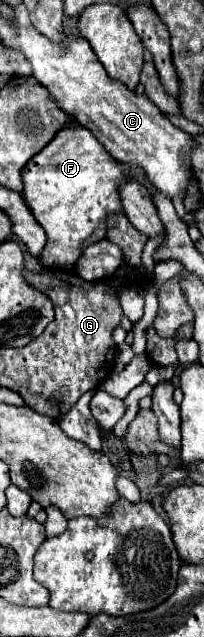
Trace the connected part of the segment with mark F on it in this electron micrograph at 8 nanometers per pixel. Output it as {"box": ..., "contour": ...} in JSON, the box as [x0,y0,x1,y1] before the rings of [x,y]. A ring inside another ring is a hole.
{"box":[22,123,128,269],"contour":[[[70,123],[28,161],[22,171],[24,201],[48,235],[48,247],[40,257],[44,267],[72,269],[84,249],[108,233],[108,217],[122,211],[120,187],[128,181],[122,165],[90,135],[70,135]]]}

